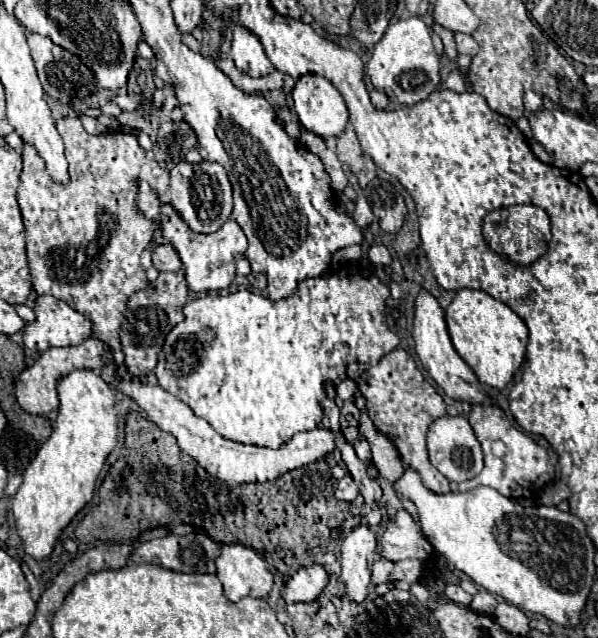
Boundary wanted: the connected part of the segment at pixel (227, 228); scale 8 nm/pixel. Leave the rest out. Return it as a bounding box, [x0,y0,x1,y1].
[137,183,247,291]

